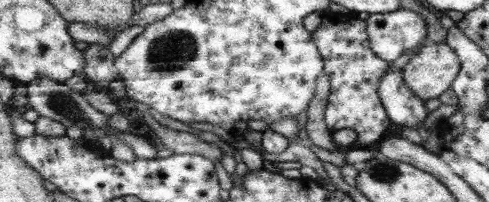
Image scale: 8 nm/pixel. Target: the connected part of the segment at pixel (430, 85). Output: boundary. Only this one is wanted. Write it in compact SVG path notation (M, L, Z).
M428 42L413 55L402 68L406 85L424 101L441 97L459 74L457 52L445 42Z

